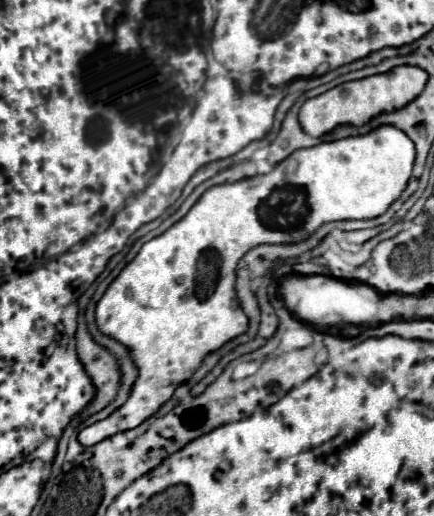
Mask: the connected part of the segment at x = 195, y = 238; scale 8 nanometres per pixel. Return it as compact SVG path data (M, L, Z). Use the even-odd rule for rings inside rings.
M383 125L367 135L299 149L267 175L207 189L177 225L141 247L137 257L119 273L119 277L109 285L97 303L95 321L99 331L127 347L133 365L139 369L139 375L131 387L129 399L107 419L85 427L77 435L79 443L91 447L119 431L141 425L173 395L177 385L193 375L207 353L217 351L221 345L247 331L247 317L235 295L235 265L249 249L261 243L305 241L305 237L329 221L379 217L403 193L413 171L413 161L413 141L409 141L409 137L397 127Z

